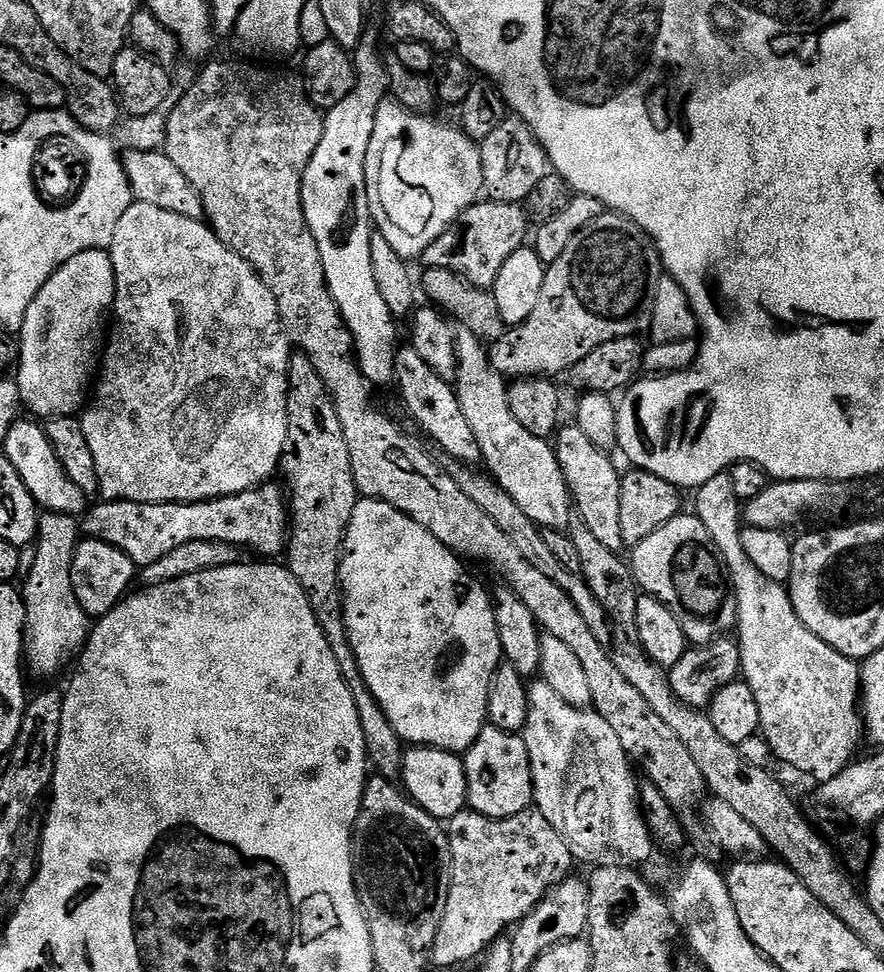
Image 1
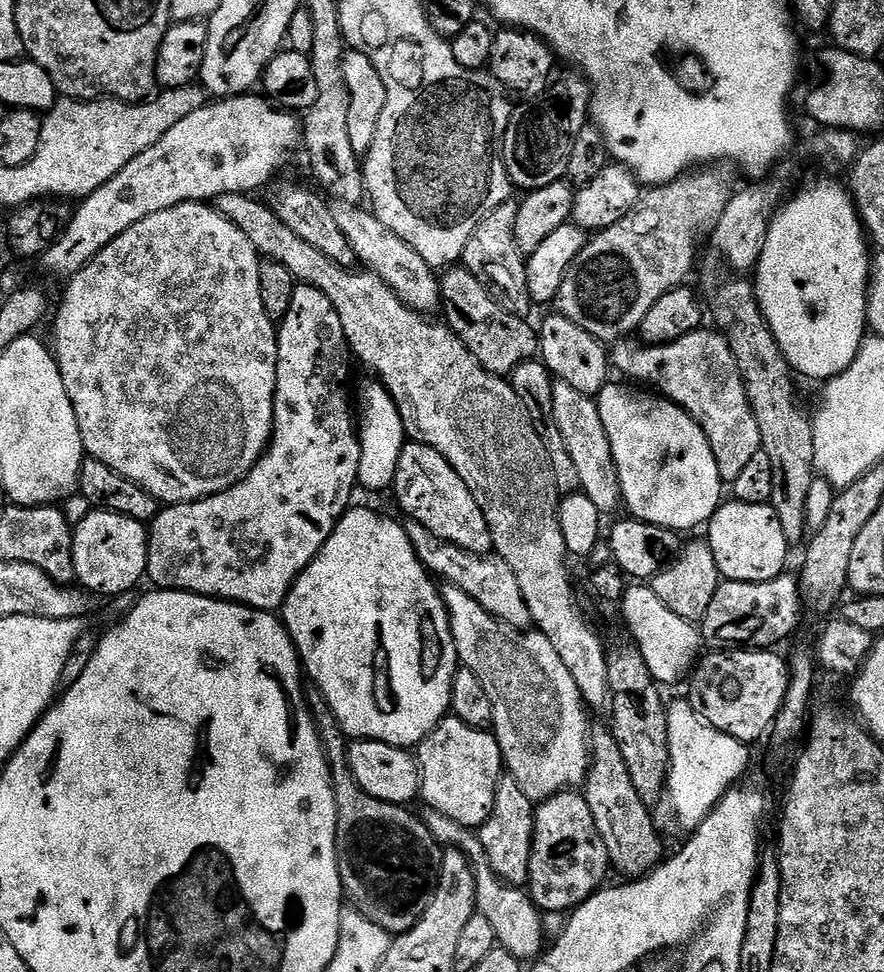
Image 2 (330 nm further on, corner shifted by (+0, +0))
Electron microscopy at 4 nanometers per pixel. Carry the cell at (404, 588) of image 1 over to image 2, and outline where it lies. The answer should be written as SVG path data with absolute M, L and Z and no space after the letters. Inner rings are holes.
M349 507L348 511L340 517L336 523L336 529L330 534L330 538L318 550L316 557L308 563L306 570L294 582L294 586L288 591L282 609L284 629L290 634L294 642L297 654L300 655L300 663L307 679L313 680L315 691L321 692L339 722L345 737L352 740L377 740L386 742L390 746L399 748L415 749L437 726L449 715L452 707L452 683L456 677L458 659L456 655L454 634L450 630L450 618L448 607L444 605L444 593L438 587L432 572L425 568L420 561L415 546L411 544L407 536L407 530L403 523L391 520L372 508Z

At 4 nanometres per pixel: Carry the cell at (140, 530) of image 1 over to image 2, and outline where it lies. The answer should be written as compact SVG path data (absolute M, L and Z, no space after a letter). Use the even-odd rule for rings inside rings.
M297 283L294 298L290 298L290 310L286 310L283 320L279 321L276 345L278 346L276 393L274 394L272 439L268 442L268 448L258 463L245 474L244 479L238 481L237 484L231 484L225 492L205 496L204 499L194 500L190 504L169 504L161 507L159 514L150 521L148 528L148 571L146 576L149 581L152 579L156 583L153 585L157 589L193 592L199 596L214 596L217 600L232 600L235 604L245 604L263 612L276 612L283 609L288 591L294 586L294 582L300 577L302 570L306 570L308 563L316 557L318 550L322 550L322 546L328 541L332 531L336 529L336 523L353 503L352 491L358 488L360 438L357 425L354 423L353 405L351 403L348 405L350 349L342 326L342 318L338 318L338 310L334 310L330 298L326 298L326 294L322 294L322 290L309 284Z

